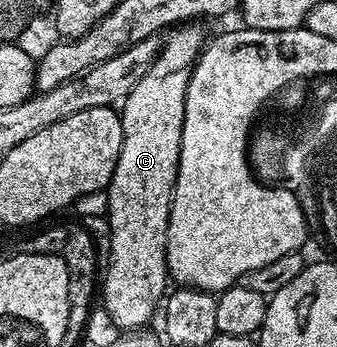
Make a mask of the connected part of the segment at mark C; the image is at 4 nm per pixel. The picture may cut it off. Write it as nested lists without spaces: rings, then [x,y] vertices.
[[[180,23],[163,38],[160,53],[154,63],[138,79],[138,83],[128,92],[122,102],[120,122],[122,123],[122,151],[114,167],[114,175],[106,190],[108,210],[106,216],[110,223],[110,255],[106,259],[108,270],[102,273],[102,293],[104,289],[104,309],[108,317],[120,331],[136,331],[152,316],[157,316],[166,290],[170,285],[168,264],[166,263],[166,239],[172,210],[172,192],[176,186],[176,176],[180,166],[180,148],[182,147],[182,127],[184,126],[184,108],[188,80],[192,78],[192,66],[195,65],[201,49],[206,44],[206,36],[196,23]]]

